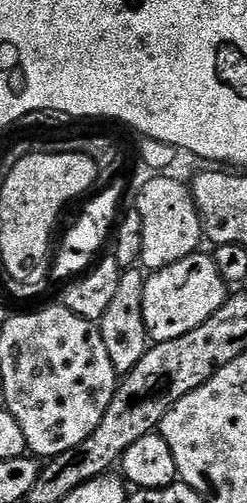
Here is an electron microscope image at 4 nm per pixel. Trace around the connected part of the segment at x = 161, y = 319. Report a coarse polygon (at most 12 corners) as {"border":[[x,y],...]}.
{"border":[[198,250],[146,279],[143,322],[166,344],[227,299]]}

